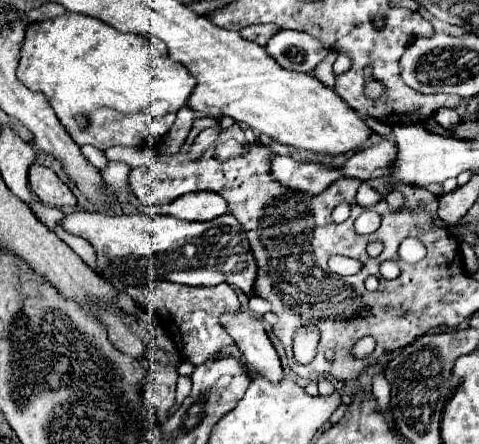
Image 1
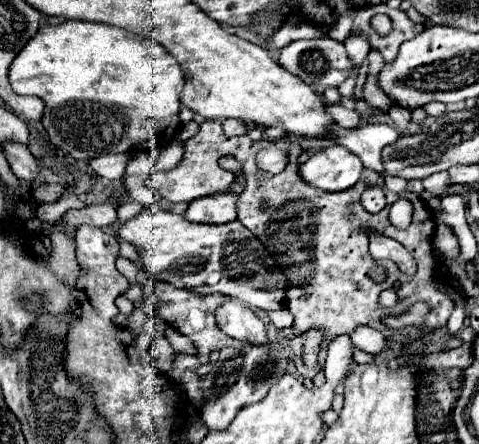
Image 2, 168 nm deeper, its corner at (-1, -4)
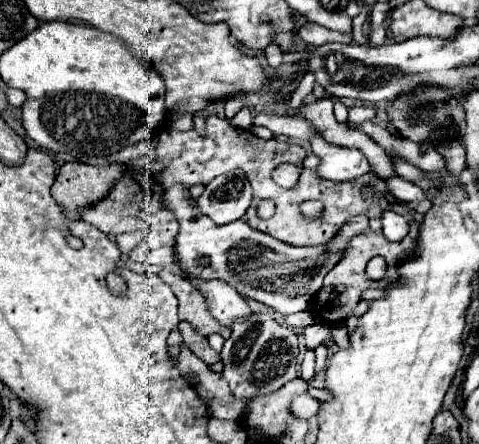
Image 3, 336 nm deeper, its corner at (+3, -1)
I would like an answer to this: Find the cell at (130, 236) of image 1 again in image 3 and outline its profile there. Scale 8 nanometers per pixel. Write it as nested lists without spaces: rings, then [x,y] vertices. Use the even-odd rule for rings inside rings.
[[[177,184],[165,190],[163,202],[179,222],[173,252],[185,278],[223,280],[231,284],[241,296],[257,300],[281,314],[311,310],[313,296],[321,288],[323,276],[339,260],[339,250],[343,244],[347,244],[351,236],[363,234],[369,228],[367,216],[355,216],[343,224],[341,232],[325,248],[295,248],[259,230],[253,230],[245,220],[217,226],[211,218],[199,212],[195,200],[189,200],[185,186]]]

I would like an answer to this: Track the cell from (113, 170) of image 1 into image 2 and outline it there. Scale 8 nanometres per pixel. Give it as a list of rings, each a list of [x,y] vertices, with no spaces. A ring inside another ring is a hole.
[[[153,149],[151,153],[141,151],[135,159],[126,167],[125,176],[142,175],[148,177],[153,171],[156,158],[159,156],[160,149]]]

